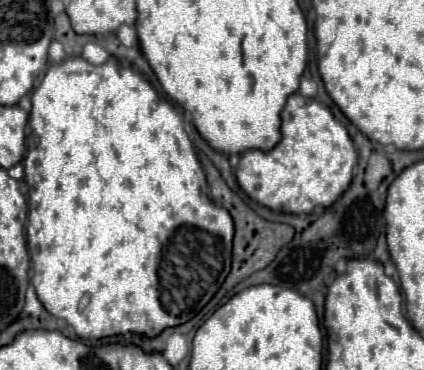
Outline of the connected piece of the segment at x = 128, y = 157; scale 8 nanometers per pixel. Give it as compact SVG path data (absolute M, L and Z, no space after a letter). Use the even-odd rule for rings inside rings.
M70 57L62 65L50 65L40 87L32 93L30 111L32 133L28 137L28 151L24 157L24 173L28 185L28 253L32 257L32 285L40 303L54 317L62 317L80 339L92 341L102 337L116 337L124 333L136 333L140 337L158 337L164 329L190 321L222 287L224 279L232 269L232 237L234 221L232 215L210 201L208 183L202 165L192 149L184 125L174 107L160 99L150 83L136 73L132 67L110 57L104 65L90 65L82 57ZM82 295L90 295L90 303L78 313L78 301Z

